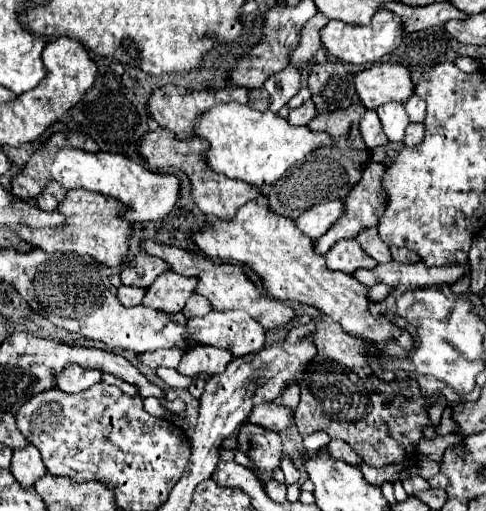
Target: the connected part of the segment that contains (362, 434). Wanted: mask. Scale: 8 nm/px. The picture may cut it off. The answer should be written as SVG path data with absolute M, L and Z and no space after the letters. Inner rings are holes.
M319 315L315 321L315 331L313 331L313 343L317 347L317 355L311 359L311 365L307 365L307 375L299 381L301 387L301 401L299 407L295 409L295 425L301 435L309 435L315 431L325 431L331 439L343 439L347 441L369 467L385 467L391 463L403 463L403 461L413 461L415 459L415 445L421 439L421 427L429 425L427 419L427 401L419 395L419 387L415 381L393 381L385 383L377 379L367 365L365 359L365 341L351 337L345 333L337 321L331 321L327 315ZM401 385L411 387L413 391L413 401L405 401L397 391Z

